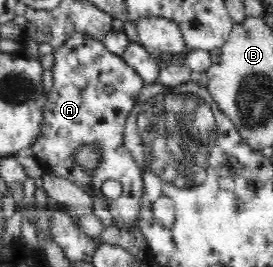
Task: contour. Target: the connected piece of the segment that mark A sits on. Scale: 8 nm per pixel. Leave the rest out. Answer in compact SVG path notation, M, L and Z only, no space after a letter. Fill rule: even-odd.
M79 32L54 48L52 76L53 87L42 112L41 135L31 146L33 169L54 173L77 184L92 198L102 199L108 205L120 230L136 229L144 185L140 167L123 145L123 136L126 119L144 86L142 78L121 56L112 54L102 40ZM106 86L110 86L112 92L106 92ZM86 143L100 147L100 160L94 172L85 172L73 158L73 152ZM106 180L116 180L122 185L122 195L116 200L109 200L102 194L100 188Z

